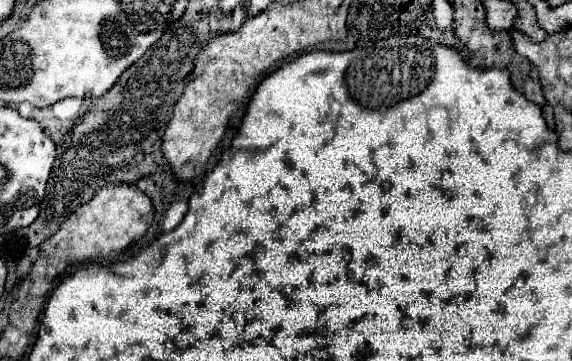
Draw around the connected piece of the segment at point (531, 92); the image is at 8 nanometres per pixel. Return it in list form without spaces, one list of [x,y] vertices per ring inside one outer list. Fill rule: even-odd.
[[[527,77],[527,79],[525,79],[523,93],[525,93],[525,97],[527,97],[529,101],[533,101],[533,103],[537,103],[537,105],[543,105],[543,103],[545,103],[545,97],[543,97],[543,93],[541,93],[539,83],[537,83],[537,81],[533,81],[531,77]]]

